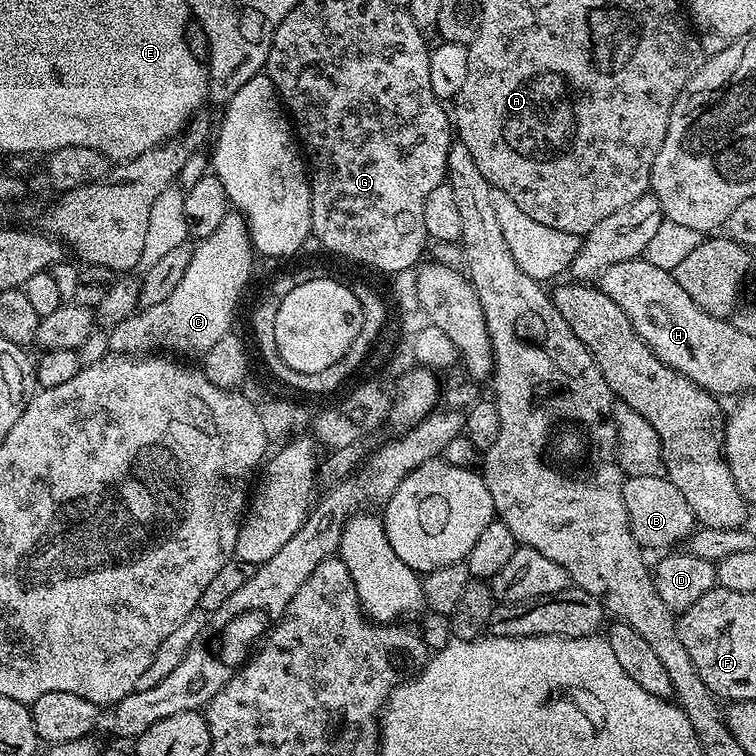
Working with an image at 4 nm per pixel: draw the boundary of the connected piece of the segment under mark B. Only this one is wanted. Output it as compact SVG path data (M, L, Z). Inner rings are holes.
M661 474L659 476L630 476L624 482L624 501L626 502L626 510L628 511L628 520L632 524L632 533L636 541L640 543L641 549L648 548L664 548L660 550L668 550L679 542L687 541L697 527L696 515L690 510L690 506L686 506L686 498L682 498L678 486L670 483L667 476Z

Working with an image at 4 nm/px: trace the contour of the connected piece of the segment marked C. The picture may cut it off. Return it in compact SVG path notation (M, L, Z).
M229 210L218 230L195 245L190 266L186 266L186 275L170 293L170 298L158 302L158 306L140 308L135 314L127 316L118 327L111 329L111 351L116 354L208 352L218 338L233 331L232 315L236 312L236 303L244 287L249 287L248 275L253 257L247 222L239 212Z

